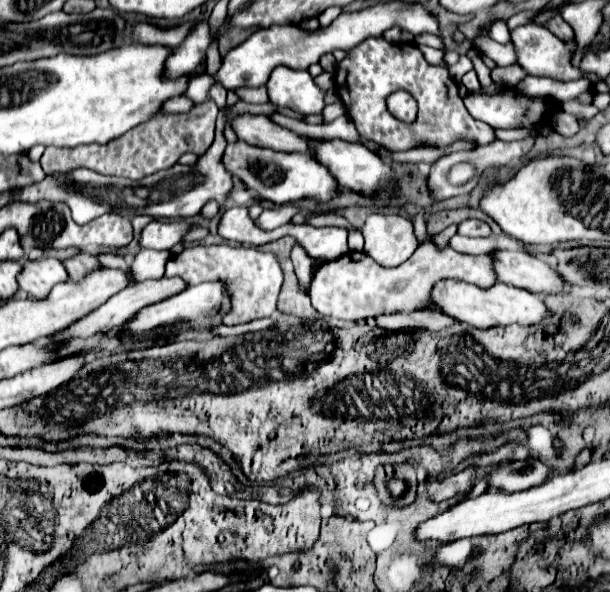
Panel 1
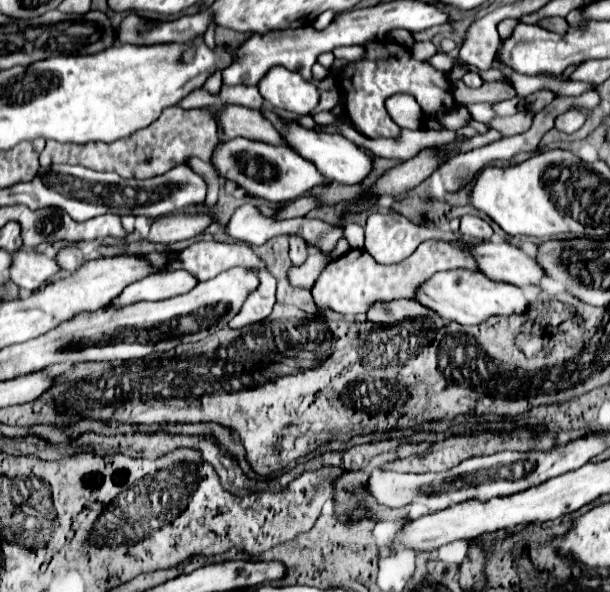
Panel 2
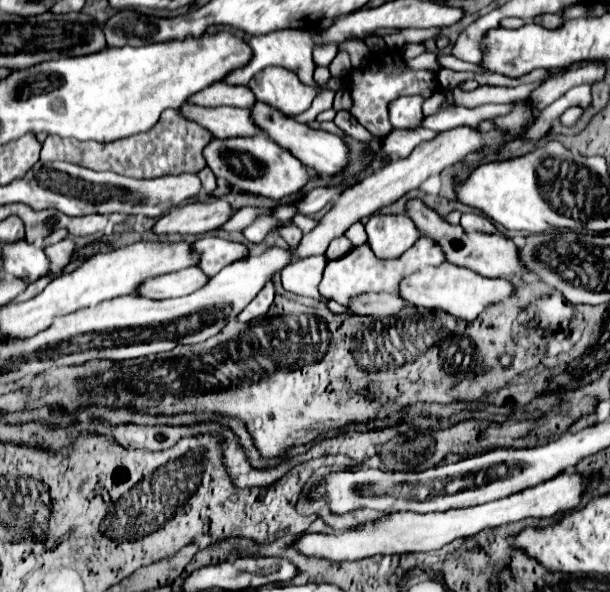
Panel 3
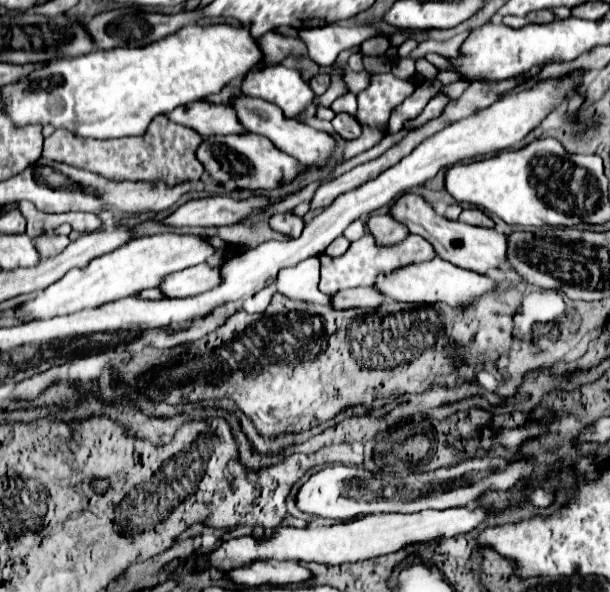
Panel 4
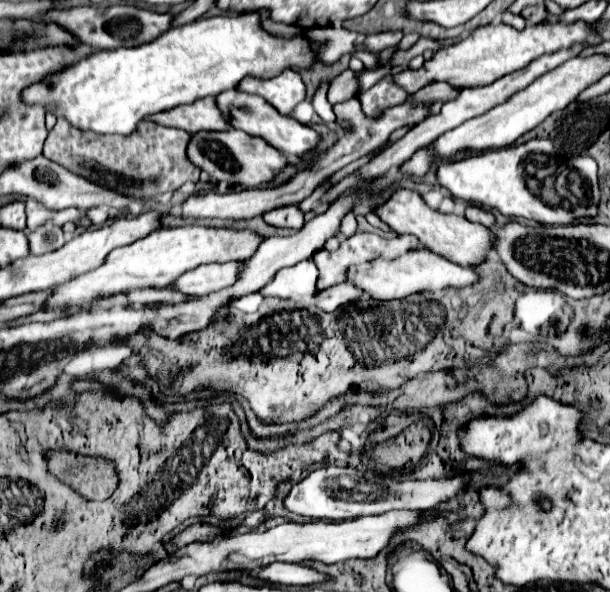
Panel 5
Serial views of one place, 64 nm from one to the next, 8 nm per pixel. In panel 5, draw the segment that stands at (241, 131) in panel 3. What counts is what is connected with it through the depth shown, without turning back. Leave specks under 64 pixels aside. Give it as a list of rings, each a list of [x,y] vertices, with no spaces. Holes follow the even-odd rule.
[[[208,96],[204,100],[196,100],[192,104],[170,108],[168,112],[158,112],[156,116],[148,116],[148,120],[156,124],[164,124],[168,128],[180,128],[190,134],[200,130],[228,130],[230,124],[224,120],[216,106],[216,98]]]

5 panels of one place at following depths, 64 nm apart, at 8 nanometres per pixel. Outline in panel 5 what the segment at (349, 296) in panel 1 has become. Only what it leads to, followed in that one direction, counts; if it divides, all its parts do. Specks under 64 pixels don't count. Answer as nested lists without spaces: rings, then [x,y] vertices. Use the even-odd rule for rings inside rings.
[[[364,232],[354,234],[354,236],[350,236],[350,238],[342,238],[338,250],[332,250],[332,252],[320,250],[320,252],[316,252],[316,256],[312,256],[312,260],[316,262],[316,268],[318,268],[316,288],[318,288],[318,290],[324,290],[324,288],[328,288],[328,286],[346,282],[346,272],[348,272],[350,266],[354,266],[354,264],[372,262],[372,260],[376,260],[378,256],[390,260],[390,258],[394,258],[394,256],[398,256],[398,254],[404,254],[404,252],[408,252],[408,250],[412,250],[412,248],[418,248],[418,246],[420,246],[420,242],[416,240],[416,236],[410,236],[410,234],[398,236],[398,238],[394,238],[394,240],[384,240],[384,238],[380,238],[378,234],[364,234]]]

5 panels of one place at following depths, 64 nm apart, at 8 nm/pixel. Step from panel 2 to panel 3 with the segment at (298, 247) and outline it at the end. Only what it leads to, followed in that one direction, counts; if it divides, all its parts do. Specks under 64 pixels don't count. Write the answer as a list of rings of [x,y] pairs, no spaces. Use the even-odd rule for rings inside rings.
[[[284,224],[284,228],[276,228],[278,230],[278,234],[294,248],[298,242],[300,242],[300,238],[302,238],[302,232],[300,232],[300,228],[296,228],[296,224]]]

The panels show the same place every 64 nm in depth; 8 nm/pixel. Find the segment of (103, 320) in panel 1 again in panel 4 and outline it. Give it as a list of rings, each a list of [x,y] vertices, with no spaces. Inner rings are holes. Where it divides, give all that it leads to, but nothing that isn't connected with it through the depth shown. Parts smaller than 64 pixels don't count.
[[[198,264],[192,268],[186,268],[182,272],[176,272],[168,276],[160,290],[168,298],[186,298],[186,296],[196,296],[202,292],[208,292],[216,288],[220,282],[220,268],[212,268],[208,264]]]

